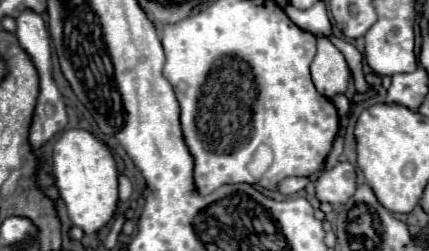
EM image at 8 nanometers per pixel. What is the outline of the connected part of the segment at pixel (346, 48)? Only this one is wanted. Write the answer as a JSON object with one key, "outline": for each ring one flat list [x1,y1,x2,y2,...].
{"outline":[[326,36,330,41,342,52,346,58,347,64,352,72,354,84,358,92,366,92,368,84,366,84,365,74,362,71,362,54,351,43,346,42,336,36]]}

